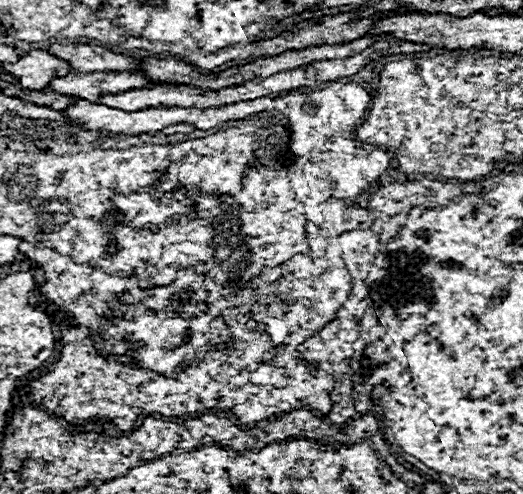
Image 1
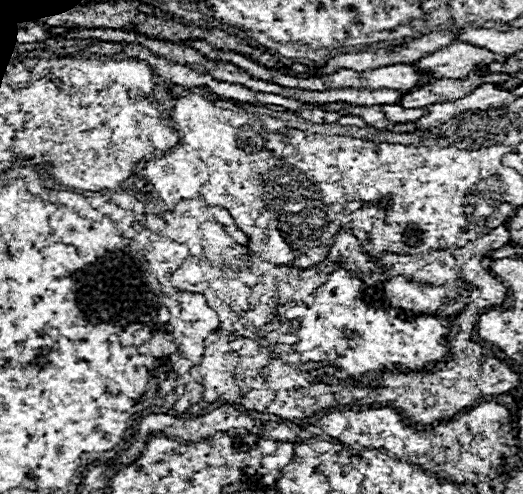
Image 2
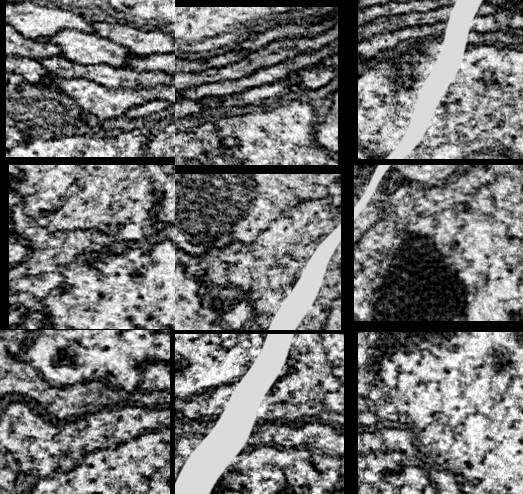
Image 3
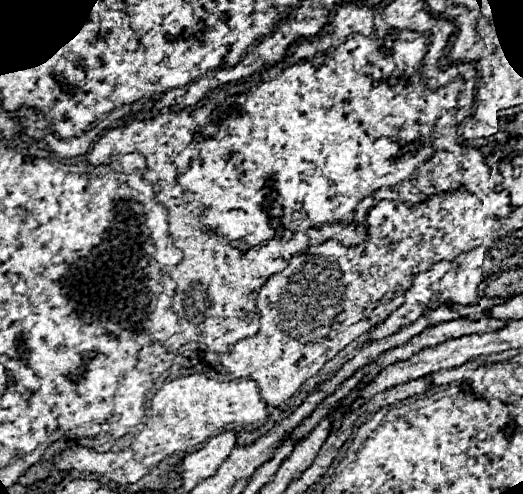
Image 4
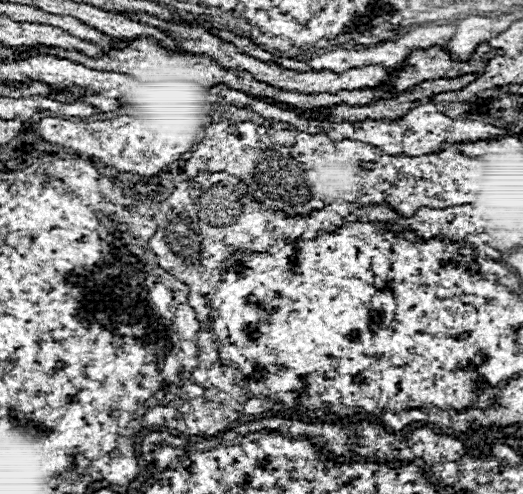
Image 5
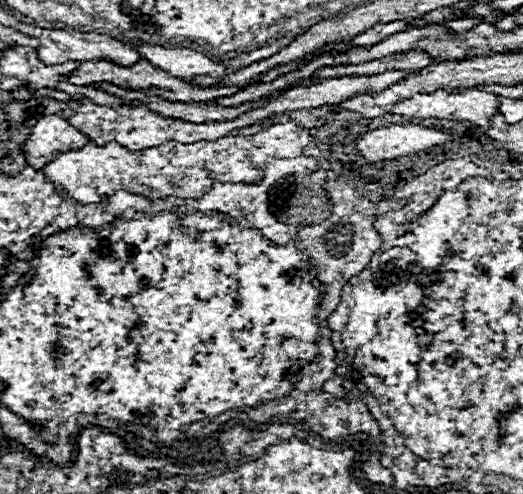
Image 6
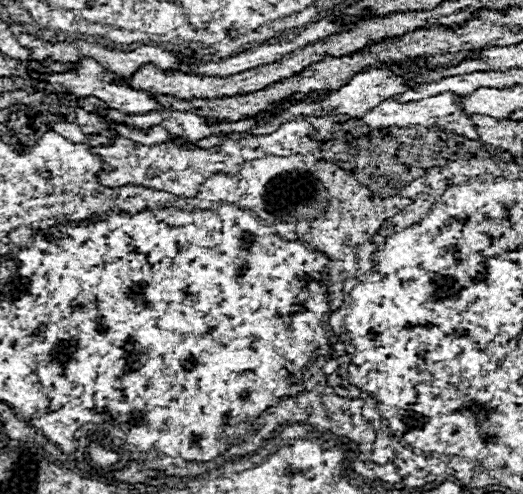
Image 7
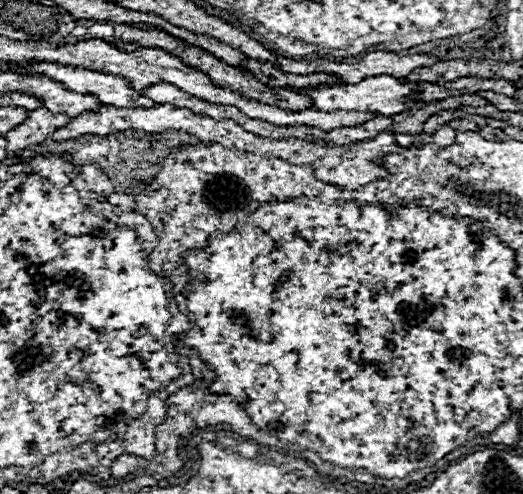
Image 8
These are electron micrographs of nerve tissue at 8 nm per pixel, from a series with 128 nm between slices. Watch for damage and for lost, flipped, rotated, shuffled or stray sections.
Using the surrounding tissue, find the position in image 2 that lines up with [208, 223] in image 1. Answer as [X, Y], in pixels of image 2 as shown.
[317, 215]

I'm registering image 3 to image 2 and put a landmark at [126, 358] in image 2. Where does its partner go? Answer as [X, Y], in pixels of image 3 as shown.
[415, 366]

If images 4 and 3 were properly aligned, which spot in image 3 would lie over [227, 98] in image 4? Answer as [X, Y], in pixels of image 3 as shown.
[200, 402]

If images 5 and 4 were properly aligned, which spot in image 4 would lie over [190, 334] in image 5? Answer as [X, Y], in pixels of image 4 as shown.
[158, 214]

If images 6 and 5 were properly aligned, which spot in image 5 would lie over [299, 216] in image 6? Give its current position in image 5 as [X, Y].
[223, 216]

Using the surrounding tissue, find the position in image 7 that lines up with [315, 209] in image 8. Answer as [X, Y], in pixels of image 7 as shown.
[207, 209]

